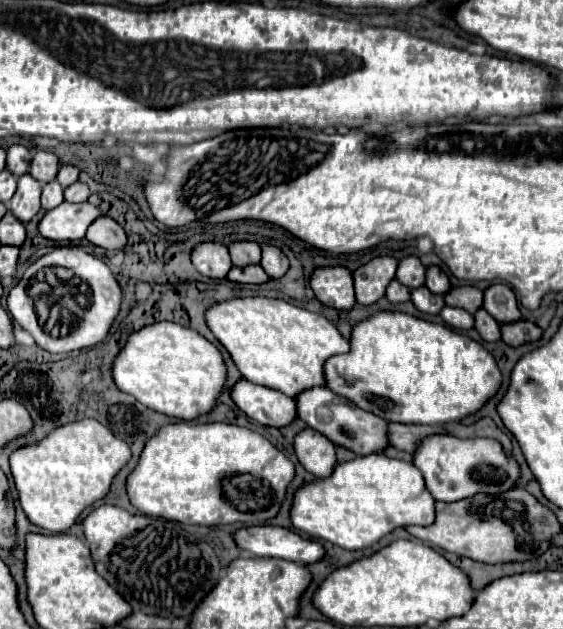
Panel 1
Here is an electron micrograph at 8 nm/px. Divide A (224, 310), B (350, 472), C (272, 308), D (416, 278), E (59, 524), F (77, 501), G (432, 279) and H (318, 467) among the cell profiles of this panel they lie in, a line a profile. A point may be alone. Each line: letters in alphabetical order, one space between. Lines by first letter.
A C
B
D
E F
G
H

